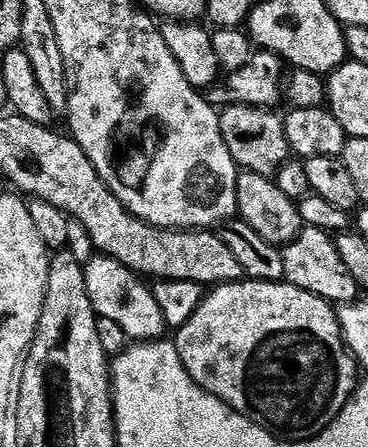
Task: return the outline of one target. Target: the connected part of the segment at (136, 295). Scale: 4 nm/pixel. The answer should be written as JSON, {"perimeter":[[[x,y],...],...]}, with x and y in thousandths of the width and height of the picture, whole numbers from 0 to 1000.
{"perimeter":[[[253,575],[264,577],[247,579],[231,595],[231,633],[266,711],[288,711],[302,716],[302,725],[323,725],[342,758],[372,770],[446,758],[454,732],[443,716],[443,698],[432,698],[432,680],[421,671],[413,647],[359,604],[315,586],[310,577]]]}

